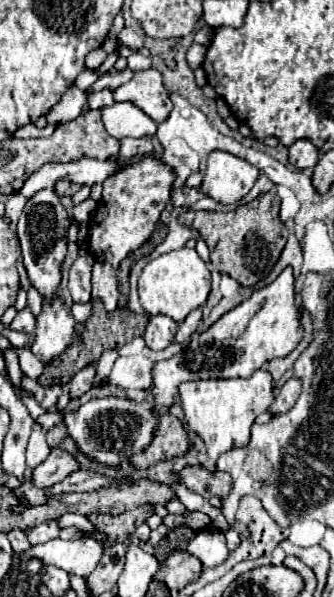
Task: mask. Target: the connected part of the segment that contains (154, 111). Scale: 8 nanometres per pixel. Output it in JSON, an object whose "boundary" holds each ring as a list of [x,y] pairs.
{"boundary":[[[153,68],[137,72],[127,84],[119,86],[113,94],[115,102],[133,102],[155,122],[165,122],[173,110],[169,92],[163,86],[163,76],[159,70]]]}

